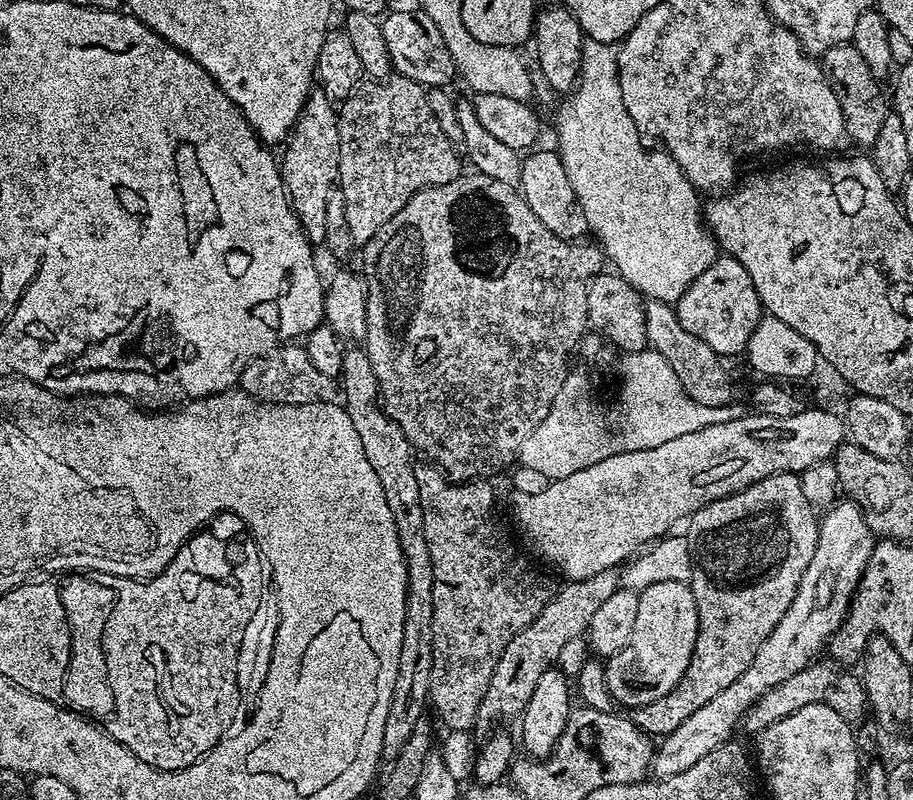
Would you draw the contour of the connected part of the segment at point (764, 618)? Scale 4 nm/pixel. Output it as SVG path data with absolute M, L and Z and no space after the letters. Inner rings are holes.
M794 472L767 476L749 488L702 506L688 517L686 527L692 559L690 587L698 610L698 630L690 666L686 666L686 674L682 674L670 694L662 694L662 698L641 708L629 708L626 712L634 726L653 738L663 738L678 730L678 726L682 726L694 710L706 706L710 698L726 690L726 686L734 686L735 680L746 674L746 666L754 662L758 646L770 638L774 626L782 622L782 614L790 610L798 582L802 582L802 574L806 574L806 566L810 566L810 558L814 558L814 546L818 542L820 529L817 509L806 502L800 477Z

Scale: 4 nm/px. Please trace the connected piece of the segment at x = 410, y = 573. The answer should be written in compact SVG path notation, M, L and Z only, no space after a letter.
M363 347L344 348L338 383L342 407L350 422L354 422L362 450L366 450L366 462L370 462L374 474L378 474L382 494L386 494L386 506L390 506L390 518L394 518L394 530L398 530L398 542L406 562L406 622L402 622L402 654L398 654L394 694L386 710L386 730L380 736L383 759L394 762L400 757L402 746L410 742L414 726L425 719L424 708L426 712L430 704L430 666L434 666L434 566L430 566L430 546L426 546L422 526L422 502L418 498L418 482L414 479L414 452L402 430L384 412L378 378L374 378L374 366L370 366L370 358Z

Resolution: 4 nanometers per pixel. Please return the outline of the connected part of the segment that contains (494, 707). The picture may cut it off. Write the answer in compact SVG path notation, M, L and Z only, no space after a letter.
M611 568L585 580L569 580L563 585L565 588L555 589L551 602L544 607L542 614L538 614L526 630L514 634L514 638L510 638L510 646L502 650L502 658L498 658L498 666L494 666L490 686L486 686L482 706L478 708L477 733L491 733L492 724L508 720L511 716L519 717L523 713L526 702L530 702L530 694L534 694L534 686L538 686L538 678L542 678L542 674L557 663L556 659L571 640L579 636L581 639L587 633L590 618L594 618L594 613L610 599L610 594L616 592L619 583L620 572Z

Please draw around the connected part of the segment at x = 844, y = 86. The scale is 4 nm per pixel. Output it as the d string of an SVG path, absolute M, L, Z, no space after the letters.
M851 42L830 46L830 50L826 50L823 56L819 57L818 63L827 75L834 94L842 106L845 137L860 147L857 149L871 149L872 143L878 138L882 122L886 120L890 111L886 92L880 89L881 81L874 74L870 74L870 66L866 66L862 54L858 54L858 50Z

